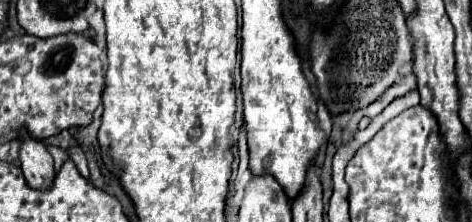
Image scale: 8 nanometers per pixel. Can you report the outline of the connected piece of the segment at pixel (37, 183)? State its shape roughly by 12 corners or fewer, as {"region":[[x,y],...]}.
{"region":[[24,135],[20,161],[26,185],[50,189],[56,171],[46,145]]}

